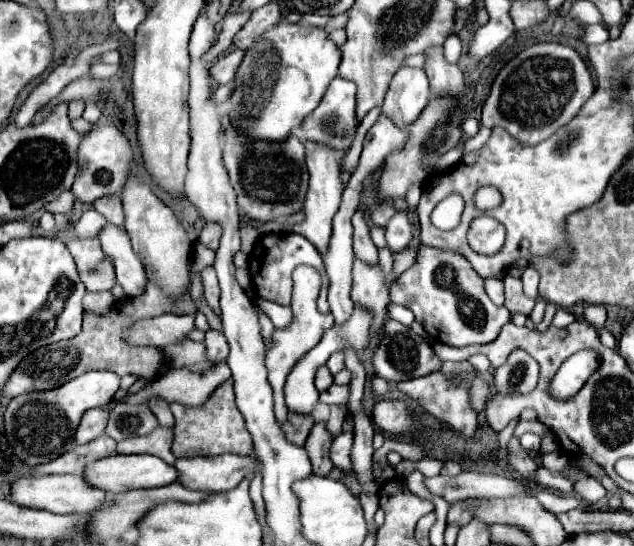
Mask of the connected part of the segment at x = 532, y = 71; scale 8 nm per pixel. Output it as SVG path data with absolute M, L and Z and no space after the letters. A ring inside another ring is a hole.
M535 44L517 54L499 72L483 106L481 126L503 128L521 144L539 144L567 124L593 96L595 86L583 58L563 44Z

